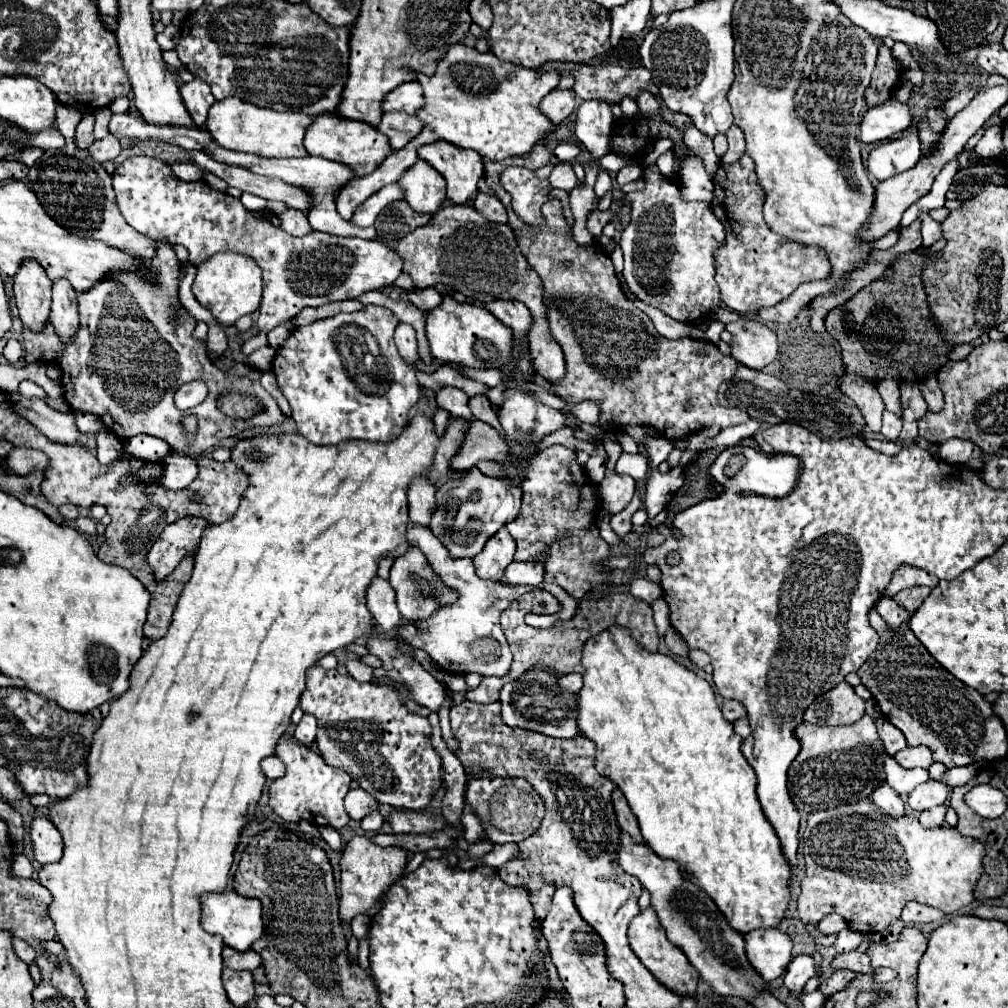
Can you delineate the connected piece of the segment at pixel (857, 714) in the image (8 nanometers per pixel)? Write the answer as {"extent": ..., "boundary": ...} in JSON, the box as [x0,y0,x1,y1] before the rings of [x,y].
{"extent":[804,682,864,726],"boundary":[[[840,682],[826,694],[818,696],[804,712],[804,722],[820,726],[844,726],[864,716],[864,700],[856,696],[854,688]]]}

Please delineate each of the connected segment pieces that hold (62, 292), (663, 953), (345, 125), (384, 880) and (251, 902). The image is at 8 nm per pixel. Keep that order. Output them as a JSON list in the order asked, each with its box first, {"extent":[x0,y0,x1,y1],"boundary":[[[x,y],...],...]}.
[{"extent":[50,280,78,346],"boundary":[[[58,280],[52,286],[52,314],[50,322],[54,326],[56,336],[60,342],[66,346],[72,342],[72,338],[78,332],[78,302],[76,302],[76,292],[68,284],[68,280]]]},{"extent":[628,906,698,994],"boundary":[[[648,906],[646,910],[642,910],[628,928],[628,942],[632,952],[640,958],[640,962],[658,978],[658,982],[662,982],[664,986],[668,986],[670,990],[676,990],[678,994],[696,994],[696,984],[698,984],[698,974],[696,970],[692,970],[692,964],[688,962],[686,954],[674,946],[672,942],[668,942],[664,928],[660,926],[656,912],[652,910],[652,906]]]},{"extent":[304,114,392,178],"boundary":[[[322,114],[314,118],[314,124],[308,128],[304,136],[304,148],[310,156],[320,156],[332,162],[344,162],[346,166],[352,166],[356,178],[372,174],[376,166],[380,166],[380,162],[384,162],[384,158],[392,154],[390,142],[382,132],[364,122],[350,122],[336,114]]]},{"extent":[340,836,406,920],"boundary":[[[354,836],[342,854],[340,868],[340,918],[352,920],[356,914],[366,914],[368,908],[372,908],[378,898],[400,878],[406,866],[406,852],[400,848],[382,848],[374,844],[366,836]]]},{"extent":[200,892,262,952],"boundary":[[[222,892],[222,894],[202,894],[200,896],[200,908],[202,908],[202,928],[210,934],[220,934],[224,938],[224,944],[246,952],[256,938],[262,936],[262,904],[256,898],[244,898],[236,892]]]}]

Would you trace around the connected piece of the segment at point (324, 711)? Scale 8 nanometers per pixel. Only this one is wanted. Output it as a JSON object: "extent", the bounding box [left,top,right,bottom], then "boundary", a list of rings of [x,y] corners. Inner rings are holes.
{"extent":[300,663,442,810],"boundary":[[[318,663],[307,670],[307,684],[300,708],[312,714],[318,722],[318,750],[322,758],[334,766],[342,768],[380,804],[388,804],[396,810],[424,810],[436,790],[442,784],[442,758],[432,746],[432,726],[426,716],[408,710],[406,702],[400,694],[396,694],[390,686],[378,684],[360,684],[352,676],[342,674],[338,670],[324,670]]]}

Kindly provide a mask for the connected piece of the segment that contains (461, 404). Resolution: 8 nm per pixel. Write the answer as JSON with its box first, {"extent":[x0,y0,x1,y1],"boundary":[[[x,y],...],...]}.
{"extent":[438,386,472,424],"boundary":[[[442,386],[438,390],[438,406],[450,412],[454,418],[466,420],[466,424],[472,420],[472,412],[468,408],[468,396],[460,388],[454,386]]]}

